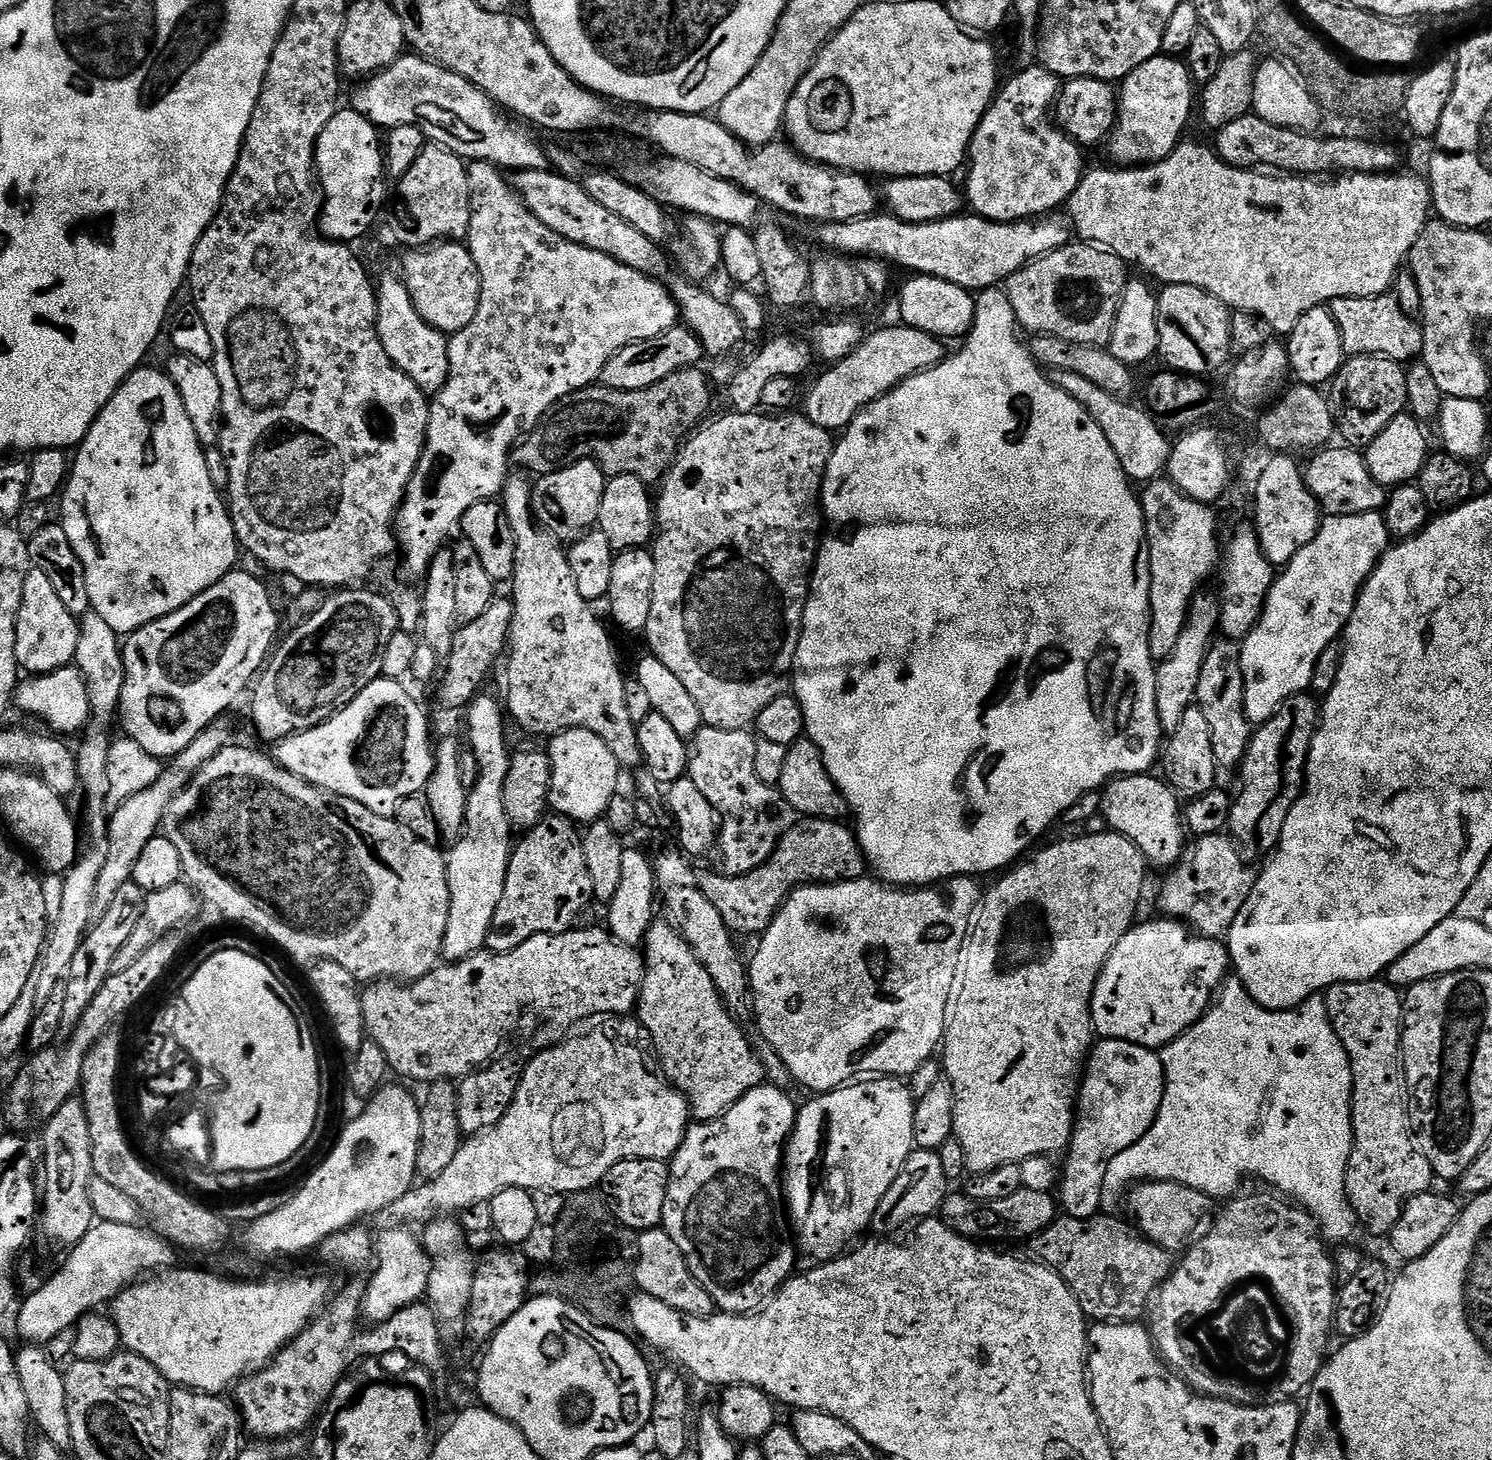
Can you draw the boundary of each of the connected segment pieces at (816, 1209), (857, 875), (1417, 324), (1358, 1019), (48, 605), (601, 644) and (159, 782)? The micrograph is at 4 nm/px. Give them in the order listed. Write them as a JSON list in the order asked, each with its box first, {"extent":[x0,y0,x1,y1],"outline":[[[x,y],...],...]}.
[{"extent":[782,1078,917,1262],"outline":[[[864,1078],[859,1082],[849,1082],[843,1088],[835,1088],[832,1092],[813,1095],[811,1099],[809,1104],[801,1103],[799,1105],[796,1124],[792,1128],[792,1134],[788,1137],[787,1145],[782,1153],[782,1196],[784,1192],[784,1200],[788,1203],[789,1217],[787,1216],[787,1219],[790,1221],[790,1228],[798,1245],[799,1255],[801,1257],[809,1256],[812,1262],[823,1262],[836,1259],[849,1245],[859,1241],[861,1239],[859,1236],[864,1231],[867,1233],[871,1229],[872,1219],[878,1210],[878,1202],[882,1202],[882,1198],[886,1198],[886,1190],[890,1190],[890,1186],[894,1186],[894,1178],[898,1178],[902,1166],[906,1166],[906,1162],[912,1157],[914,1151],[914,1110],[917,1099],[912,1095],[911,1087],[900,1078]]]},{"extent":[693,819,867,935],"outline":[[[797,819],[779,840],[774,854],[760,867],[740,876],[725,876],[710,868],[693,869],[695,885],[718,909],[722,920],[735,935],[762,934],[789,893],[807,884],[840,883],[843,880],[859,880],[867,873],[867,860],[860,841],[846,824],[837,820]]]},{"extent":[1330,294,1424,362],"outline":[[[1385,294],[1370,298],[1338,298],[1333,300],[1330,311],[1342,334],[1342,346],[1348,356],[1381,356],[1401,362],[1412,362],[1424,351],[1424,329],[1421,321],[1415,316],[1408,316],[1402,306],[1398,306],[1395,295]]]},{"extent":[1326,978,1434,1237],"outline":[[[1377,978],[1374,980],[1363,980],[1362,982],[1350,982],[1349,984],[1336,984],[1332,988],[1327,989],[1326,999],[1328,1002],[1328,1017],[1338,1034],[1338,1038],[1342,1042],[1342,1046],[1346,1050],[1348,1061],[1352,1067],[1352,1153],[1350,1154],[1350,1162],[1346,1170],[1346,1194],[1356,1211],[1359,1227],[1363,1231],[1365,1228],[1366,1231],[1373,1232],[1376,1236],[1387,1237],[1391,1233],[1393,1226],[1398,1222],[1406,1201],[1418,1194],[1429,1191],[1433,1187],[1432,1180],[1434,1181],[1434,1173],[1430,1162],[1426,1158],[1426,1154],[1420,1149],[1420,1141],[1417,1129],[1414,1127],[1413,1117],[1412,1120],[1408,1117],[1408,1096],[1410,1100],[1410,1092],[1406,1087],[1406,1076],[1402,1071],[1402,1057],[1400,1054],[1400,1038],[1404,1023],[1402,996],[1397,989],[1388,983],[1387,979]]]},{"extent":[16,567,80,676],"outline":[[[31,567],[26,574],[26,586],[22,586],[22,602],[16,615],[16,663],[21,669],[24,668],[28,674],[45,676],[47,672],[57,672],[59,668],[69,667],[76,659],[78,650],[78,634],[80,633],[80,622],[78,617],[70,614],[66,606],[54,590],[54,586],[46,579],[42,570]]]},{"extent":[502,474,642,769],"outline":[[[512,474],[504,483],[502,493],[504,513],[510,518],[516,543],[514,574],[510,581],[514,618],[510,651],[506,656],[507,715],[511,719],[513,716],[526,731],[545,738],[566,728],[590,730],[614,750],[621,769],[639,769],[642,757],[636,733],[638,726],[630,718],[630,710],[626,710],[625,673],[620,673],[612,640],[592,613],[593,605],[578,594],[567,551],[532,515],[533,487],[527,475]]]},{"extent":[92,718,232,918],"outline":[[[228,718],[215,720],[213,724],[206,726],[206,730],[202,730],[202,734],[198,734],[198,738],[194,738],[194,742],[190,742],[190,746],[186,746],[186,750],[175,756],[171,761],[172,768],[165,767],[149,788],[115,805],[108,825],[106,866],[102,866],[102,874],[98,874],[98,890],[92,907],[93,917],[98,918],[106,914],[106,906],[114,902],[114,894],[118,894],[118,890],[122,890],[122,886],[131,881],[134,862],[138,862],[142,850],[146,850],[146,842],[153,840],[161,831],[164,815],[172,799],[192,781],[192,776],[199,768],[206,766],[206,762],[210,762],[214,754],[218,754],[232,743],[231,722]]]}]

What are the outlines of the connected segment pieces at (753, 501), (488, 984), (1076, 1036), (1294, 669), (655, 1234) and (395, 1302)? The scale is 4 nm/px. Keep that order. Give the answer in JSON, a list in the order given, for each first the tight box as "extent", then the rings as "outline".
[{"extent":[643,411,834,730],"outline":[[[729,411],[727,415],[718,417],[713,424],[705,423],[687,437],[662,481],[664,489],[660,496],[658,492],[658,499],[654,504],[654,524],[658,531],[650,548],[654,558],[654,598],[650,602],[650,618],[646,622],[643,635],[648,636],[647,651],[659,658],[680,679],[682,686],[690,690],[690,698],[694,698],[694,702],[700,707],[704,724],[709,728],[738,730],[755,725],[758,714],[766,710],[766,706],[770,706],[774,698],[785,695],[792,683],[792,669],[796,663],[804,607],[808,601],[812,569],[816,567],[816,553],[820,550],[822,539],[824,475],[832,457],[834,436],[829,429],[810,422],[804,414],[792,416],[796,414]]]},{"extent":[360,928,644,1086],"outline":[[[600,928],[542,934],[522,942],[513,952],[481,950],[465,960],[437,966],[420,980],[369,983],[360,998],[367,1039],[382,1048],[393,1073],[408,1080],[421,1080],[421,1085],[427,1086],[438,1080],[459,1081],[495,1061],[496,1051],[519,1028],[522,1039],[529,1040],[533,1049],[543,1050],[559,1044],[575,1029],[572,1027],[587,1016],[604,1016],[607,1012],[624,1016],[637,1007],[644,957],[635,947],[616,943],[611,932]]]},{"extent":[942,831,1146,1173],"outline":[[[1093,831],[1077,841],[1048,844],[1033,860],[1025,859],[1011,870],[1005,871],[999,877],[1001,880],[989,892],[987,889],[983,893],[976,914],[972,917],[972,924],[968,927],[968,936],[960,951],[960,971],[954,989],[954,999],[950,1004],[948,1027],[944,1029],[942,1072],[954,1086],[954,1138],[962,1142],[969,1173],[989,1172],[1003,1164],[1015,1164],[1031,1156],[1051,1157],[1056,1154],[1052,1152],[1063,1153],[1071,1142],[1073,1123],[1077,1118],[1077,1097],[1080,1095],[1082,1073],[1094,1047],[1092,991],[1114,946],[1118,946],[1118,942],[1122,942],[1125,934],[1134,927],[1134,921],[1137,919],[1136,907],[1139,906],[1140,895],[1144,892],[1146,861],[1138,846],[1134,846],[1134,842],[1130,842],[1118,832],[1103,831]]]},{"extent":[1240,512,1390,726],"outline":[[[1367,512],[1353,516],[1328,516],[1318,534],[1290,563],[1283,565],[1284,572],[1272,581],[1272,589],[1264,598],[1260,620],[1248,631],[1240,644],[1240,665],[1244,679],[1244,709],[1248,723],[1253,726],[1264,724],[1285,704],[1291,696],[1308,692],[1312,687],[1315,663],[1322,652],[1341,639],[1344,627],[1352,617],[1356,600],[1364,583],[1376,568],[1376,563],[1390,547],[1388,527],[1380,512]]]},{"extent":[634,1227,717,1316],"outline":[[[663,1227],[639,1233],[634,1284],[643,1295],[658,1298],[658,1302],[666,1302],[666,1306],[674,1306],[674,1310],[682,1310],[691,1316],[711,1316],[717,1311],[714,1298],[710,1298],[698,1278],[690,1274],[690,1266],[686,1266],[686,1258],[682,1250],[678,1250],[678,1242],[674,1242]]]},{"extent":[362,1226,432,1326],"outline":[[[388,1226],[385,1232],[378,1236],[374,1244],[374,1269],[376,1273],[372,1276],[372,1281],[362,1292],[362,1316],[366,1321],[373,1320],[374,1323],[384,1326],[391,1321],[393,1316],[398,1315],[403,1308],[408,1308],[411,1304],[423,1301],[428,1291],[430,1282],[430,1270],[432,1269],[432,1260],[428,1257],[428,1251],[425,1250],[421,1237],[411,1232],[408,1226]]]}]

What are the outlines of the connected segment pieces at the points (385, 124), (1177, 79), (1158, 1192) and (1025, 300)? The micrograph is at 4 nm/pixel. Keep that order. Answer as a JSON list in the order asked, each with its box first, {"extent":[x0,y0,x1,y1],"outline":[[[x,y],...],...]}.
[{"extent":[350,54,549,172],"outline":[[[405,54],[361,84],[364,85],[350,100],[351,107],[377,129],[391,130],[423,122],[427,125],[427,135],[435,143],[457,152],[465,161],[484,161],[500,170],[512,168],[516,172],[534,172],[549,167],[545,146],[543,148],[530,133],[523,132],[519,123],[502,114],[481,88],[462,78],[462,74],[454,74],[425,56]]]},{"extent":[1106,54,1194,166],"outline":[[[1163,54],[1150,58],[1150,62],[1142,62],[1138,70],[1134,70],[1125,78],[1118,88],[1118,111],[1116,114],[1116,126],[1112,129],[1112,135],[1106,141],[1106,149],[1117,160],[1120,166],[1143,166],[1154,164],[1158,160],[1164,160],[1181,143],[1180,135],[1188,124],[1192,112],[1194,116],[1194,85],[1192,76],[1188,72],[1187,63],[1175,56]]]},{"extent":[1127,1180,1214,1254],"outline":[[[1169,1180],[1141,1182],[1127,1193],[1131,1219],[1141,1236],[1162,1246],[1162,1250],[1173,1254],[1183,1253],[1196,1244],[1212,1229],[1214,1208],[1213,1197],[1185,1184],[1175,1184]]]},{"extent":[1006,242,1130,346],"outline":[[[1070,242],[1009,276],[1006,291],[1017,325],[1028,334],[1057,336],[1066,342],[1107,346],[1124,288],[1130,279],[1124,260],[1094,244]]]}]

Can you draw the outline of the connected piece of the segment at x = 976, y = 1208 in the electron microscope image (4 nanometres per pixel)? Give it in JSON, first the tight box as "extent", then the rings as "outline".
{"extent":[939,1188,1058,1242],"outline":[[[1019,1188],[1010,1198],[982,1202],[966,1194],[950,1194],[944,1199],[939,1215],[945,1224],[973,1242],[992,1242],[988,1240],[1024,1240],[1031,1241],[1042,1230],[1050,1227],[1058,1218],[1058,1200],[1052,1192],[1039,1192],[1029,1188]]]}

